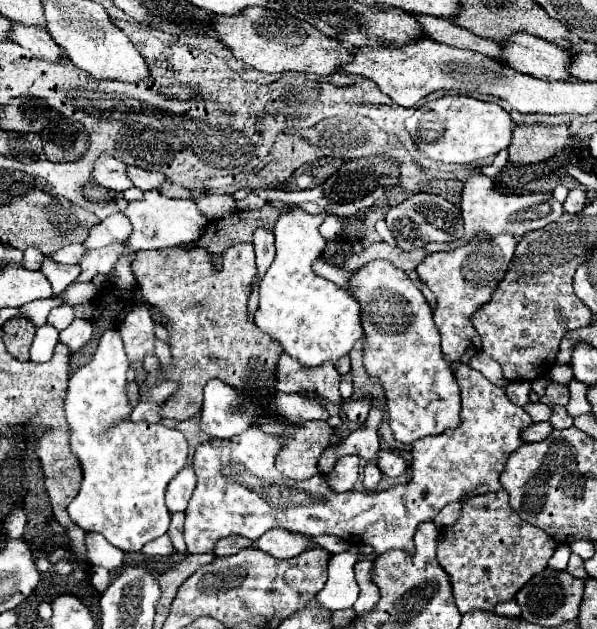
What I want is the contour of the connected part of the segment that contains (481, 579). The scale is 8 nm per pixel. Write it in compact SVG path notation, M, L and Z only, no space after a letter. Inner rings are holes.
M500 489L462 501L458 523L442 527L438 533L436 561L450 577L460 613L476 609L492 611L494 603L512 601L528 579L546 569L554 549L556 543L552 537L542 529L524 523L508 505L508 493Z

